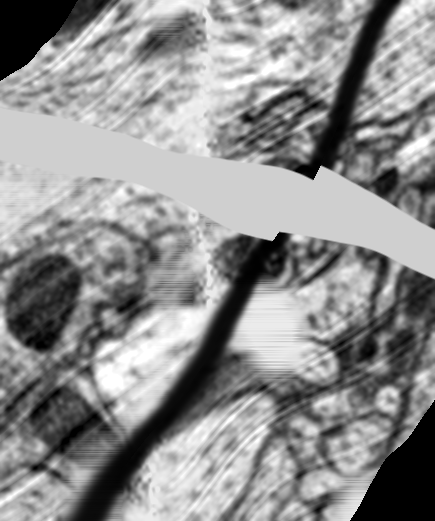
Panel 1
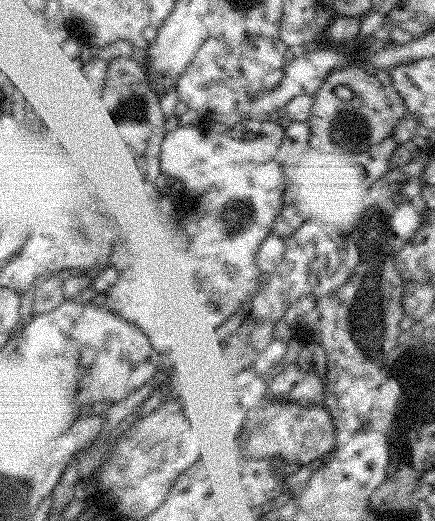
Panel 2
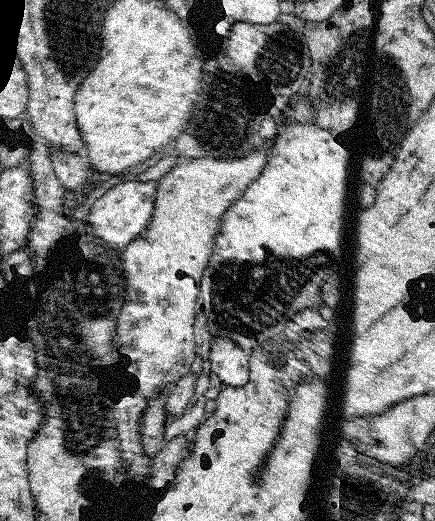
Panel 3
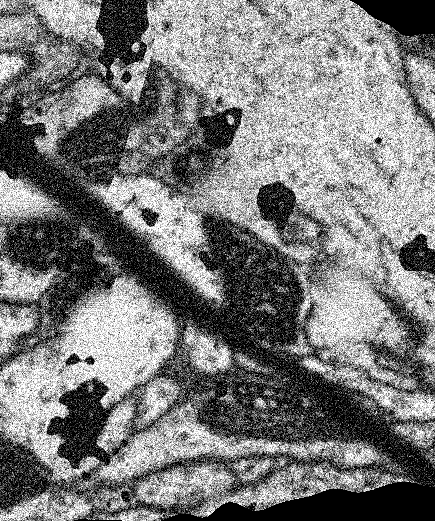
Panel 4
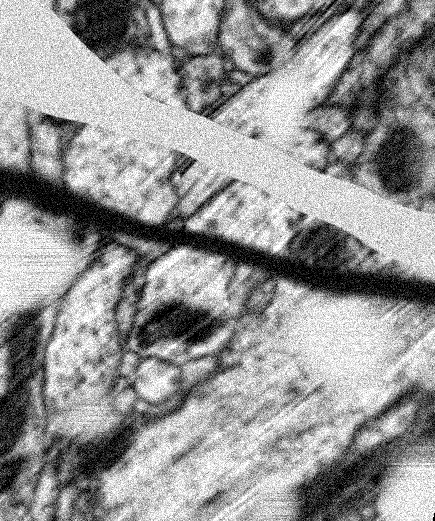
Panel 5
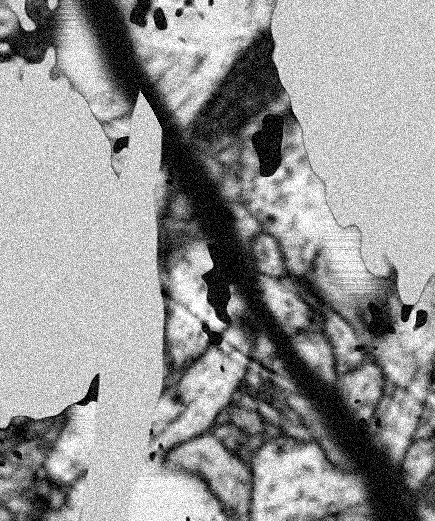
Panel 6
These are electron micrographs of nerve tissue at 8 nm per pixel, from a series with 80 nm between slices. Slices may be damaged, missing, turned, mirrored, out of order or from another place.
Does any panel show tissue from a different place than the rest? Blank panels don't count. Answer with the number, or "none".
2

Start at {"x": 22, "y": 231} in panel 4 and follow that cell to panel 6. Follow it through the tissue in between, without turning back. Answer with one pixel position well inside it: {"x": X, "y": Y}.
{"x": 228, "y": 478}

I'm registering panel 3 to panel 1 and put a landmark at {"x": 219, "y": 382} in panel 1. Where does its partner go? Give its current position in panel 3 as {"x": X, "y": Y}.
{"x": 163, "y": 157}

